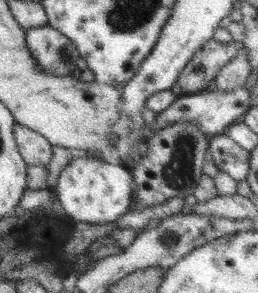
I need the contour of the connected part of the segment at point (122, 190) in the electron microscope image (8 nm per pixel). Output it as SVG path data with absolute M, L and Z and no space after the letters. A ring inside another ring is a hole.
M75 153L75 157L61 171L53 191L63 210L75 222L105 224L120 220L122 214L132 210L135 187L128 165L111 164L105 159Z

